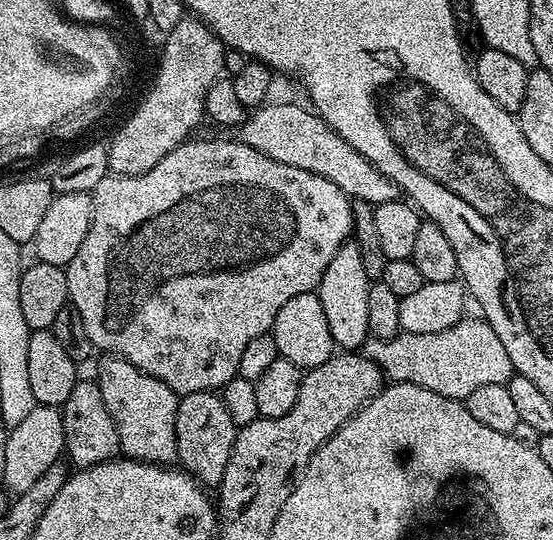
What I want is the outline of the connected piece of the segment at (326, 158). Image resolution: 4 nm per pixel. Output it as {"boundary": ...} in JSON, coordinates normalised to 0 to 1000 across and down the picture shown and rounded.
{"boundary":[[[485,187],[456,202],[441,217],[429,237],[430,261],[450,267],[450,274],[465,274],[465,281],[508,304],[523,304],[523,311],[552,311],[552,319],[602,333],[602,341],[609,341],[609,348],[617,348],[644,376],[680,383],[693,374],[712,374],[723,365],[722,346],[696,328],[665,293],[653,289],[646,274],[633,270],[568,202],[553,194],[539,196],[533,189],[497,187]]]}

